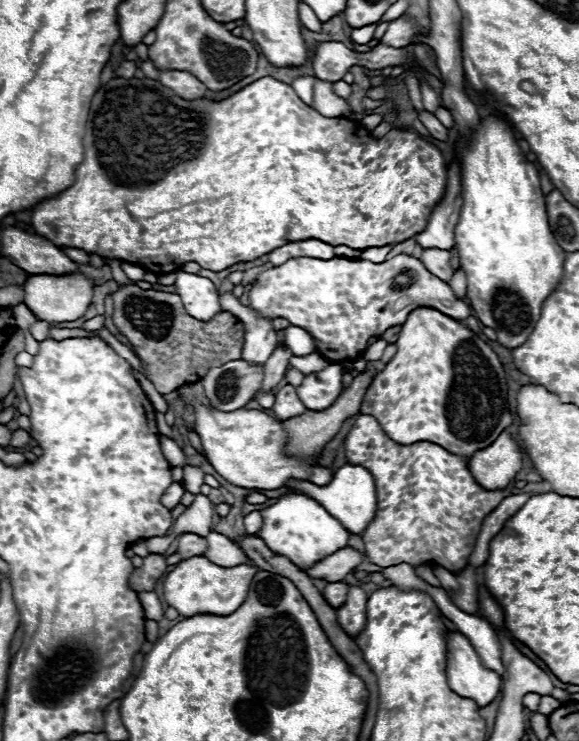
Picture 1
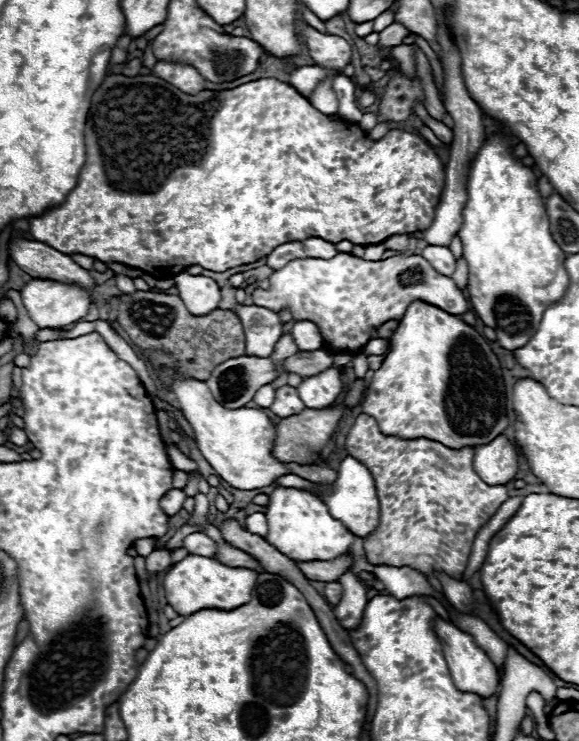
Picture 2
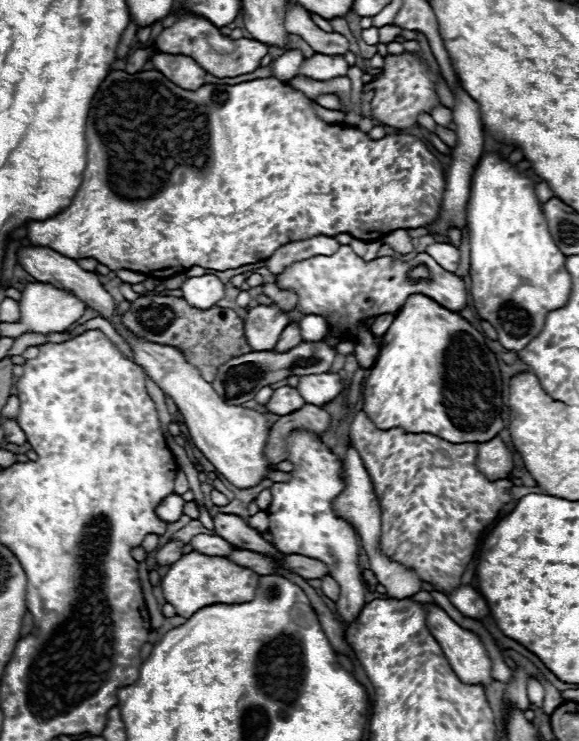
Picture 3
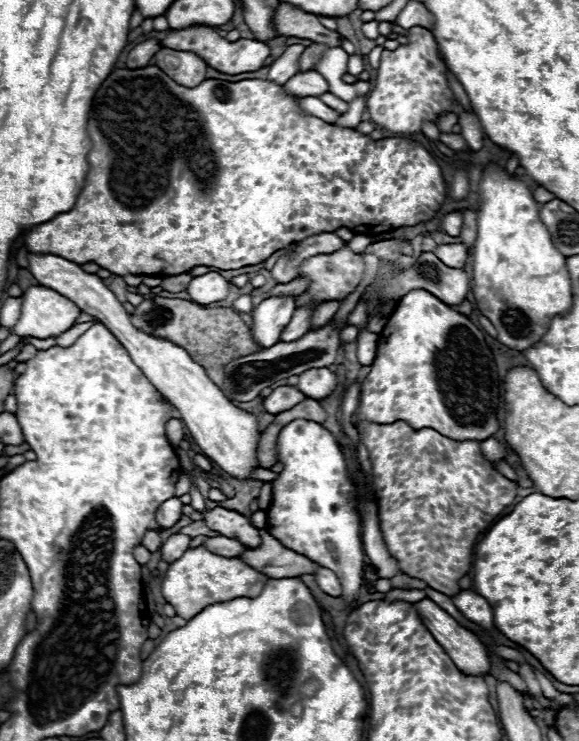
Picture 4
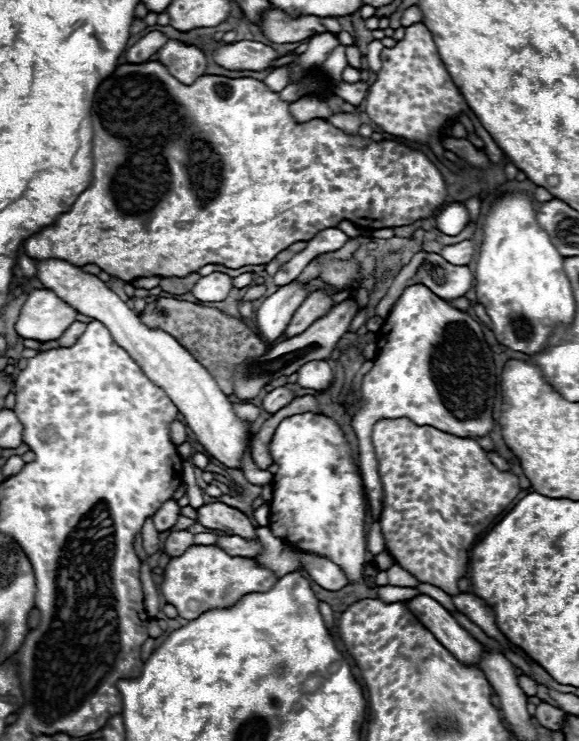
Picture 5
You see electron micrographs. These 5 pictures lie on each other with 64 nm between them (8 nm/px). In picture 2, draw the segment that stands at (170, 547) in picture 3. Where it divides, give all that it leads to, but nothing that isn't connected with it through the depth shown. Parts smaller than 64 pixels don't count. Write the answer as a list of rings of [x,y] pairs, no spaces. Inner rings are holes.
[[[168,548],[154,550],[150,556],[146,556],[146,570],[150,576],[166,570],[168,566],[172,566],[172,552]]]

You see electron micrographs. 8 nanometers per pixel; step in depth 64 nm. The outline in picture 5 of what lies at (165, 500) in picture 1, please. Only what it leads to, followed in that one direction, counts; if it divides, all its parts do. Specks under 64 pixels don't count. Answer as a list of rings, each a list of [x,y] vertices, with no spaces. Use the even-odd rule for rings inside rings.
[[[168,500],[168,502],[164,502],[164,504],[158,508],[158,512],[154,514],[154,528],[156,528],[158,532],[170,530],[170,528],[176,524],[178,516],[180,516],[180,506],[178,506],[178,502],[176,502],[176,500]]]

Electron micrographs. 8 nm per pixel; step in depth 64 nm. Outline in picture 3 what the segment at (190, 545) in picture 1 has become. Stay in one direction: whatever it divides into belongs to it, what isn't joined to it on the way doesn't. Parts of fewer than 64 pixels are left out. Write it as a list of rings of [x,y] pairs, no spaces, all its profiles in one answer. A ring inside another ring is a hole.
[[[198,534],[190,540],[194,550],[202,550],[202,554],[214,554],[214,556],[228,556],[234,550],[238,550],[234,544],[226,542],[220,536],[208,536],[208,534]]]

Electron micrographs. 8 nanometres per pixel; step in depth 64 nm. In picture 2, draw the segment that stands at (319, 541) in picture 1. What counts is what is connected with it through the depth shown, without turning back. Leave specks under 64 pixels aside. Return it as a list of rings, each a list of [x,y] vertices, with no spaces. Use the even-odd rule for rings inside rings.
[[[276,486],[274,492],[270,494],[266,520],[268,520],[268,534],[264,538],[278,552],[286,554],[292,560],[304,560],[304,562],[308,562],[310,558],[336,560],[340,556],[350,554],[350,546],[354,542],[354,534],[340,520],[334,520],[330,516],[328,506],[322,502],[322,498],[300,488]]]

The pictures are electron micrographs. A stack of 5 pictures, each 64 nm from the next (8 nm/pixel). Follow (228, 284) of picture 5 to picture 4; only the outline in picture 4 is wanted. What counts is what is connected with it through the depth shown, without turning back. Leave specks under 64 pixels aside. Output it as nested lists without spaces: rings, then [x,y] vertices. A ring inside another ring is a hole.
[[[208,272],[204,276],[196,276],[186,292],[192,296],[192,302],[196,304],[212,304],[224,300],[228,296],[228,290],[230,290],[230,282],[224,276],[216,272]]]

